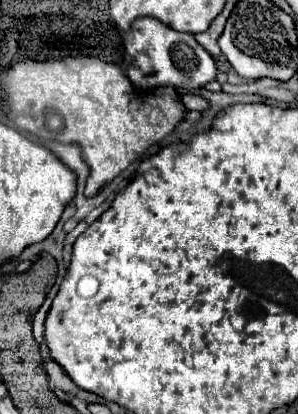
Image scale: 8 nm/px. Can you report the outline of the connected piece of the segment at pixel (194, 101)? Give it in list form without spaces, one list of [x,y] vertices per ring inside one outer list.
[[[183,94],[181,102],[185,104],[187,110],[197,110],[197,112],[209,110],[209,102],[203,96],[199,96],[199,94]]]

